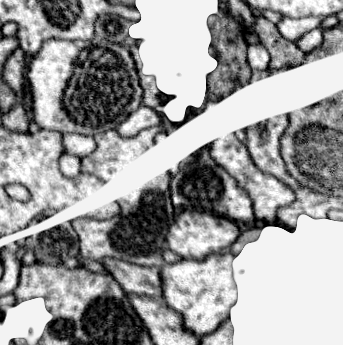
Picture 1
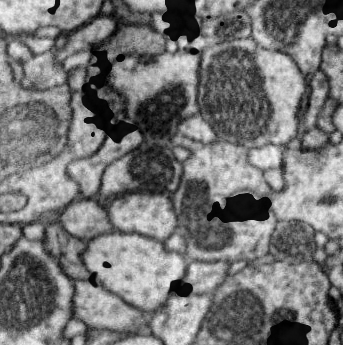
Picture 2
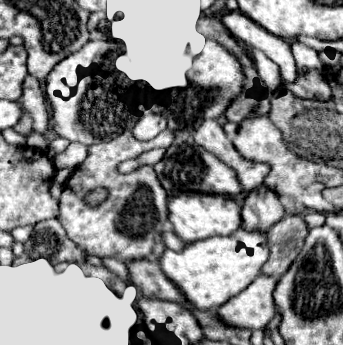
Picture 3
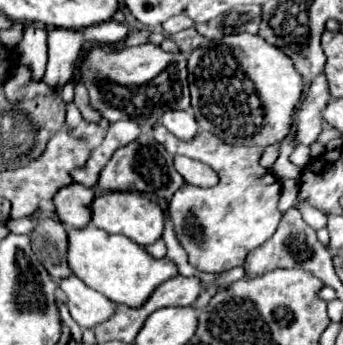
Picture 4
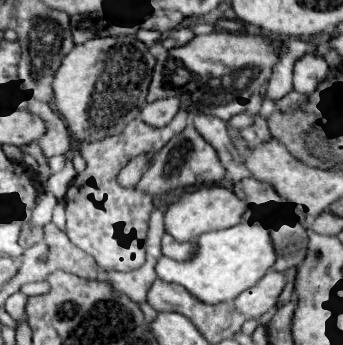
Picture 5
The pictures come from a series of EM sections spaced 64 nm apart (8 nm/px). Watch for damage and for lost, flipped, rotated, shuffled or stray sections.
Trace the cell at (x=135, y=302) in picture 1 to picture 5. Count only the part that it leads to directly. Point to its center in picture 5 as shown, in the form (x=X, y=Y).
(x=184, y=344)

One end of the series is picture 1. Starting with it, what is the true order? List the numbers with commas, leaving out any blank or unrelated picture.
1, 2, 3, 4, 5

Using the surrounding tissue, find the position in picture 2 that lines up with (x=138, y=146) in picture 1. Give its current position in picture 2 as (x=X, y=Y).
(x=200, y=157)

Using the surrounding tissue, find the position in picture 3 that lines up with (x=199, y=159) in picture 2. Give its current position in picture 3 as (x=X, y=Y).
(x=143, y=156)

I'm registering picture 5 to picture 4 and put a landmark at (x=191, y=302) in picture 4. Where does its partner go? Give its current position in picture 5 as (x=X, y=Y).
(x=149, y=302)

